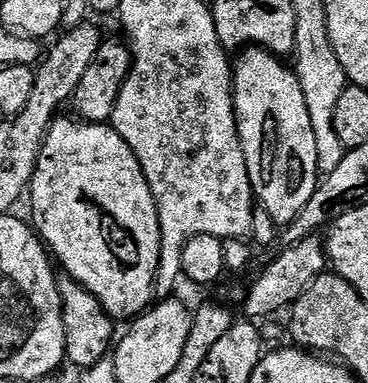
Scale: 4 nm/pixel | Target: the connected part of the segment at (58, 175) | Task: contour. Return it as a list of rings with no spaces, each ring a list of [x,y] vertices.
[[[64,118],[54,120],[51,127],[49,127],[49,133],[45,136],[35,166],[33,183],[29,185],[27,193],[28,199],[33,199],[33,220],[31,219],[31,224],[37,235],[41,237],[46,249],[51,253],[52,259],[60,267],[61,264],[65,267],[64,275],[75,281],[75,283],[83,285],[95,298],[99,298],[103,310],[107,310],[107,314],[113,317],[114,321],[121,322],[121,320],[125,320],[124,322],[129,322],[146,311],[155,300],[157,267],[159,266],[159,254],[161,253],[161,227],[159,226],[157,203],[151,194],[151,186],[131,150],[131,146],[127,146],[127,142],[123,142],[123,138],[114,128],[108,123],[91,124],[78,122],[76,119],[73,120],[64,120]]]

